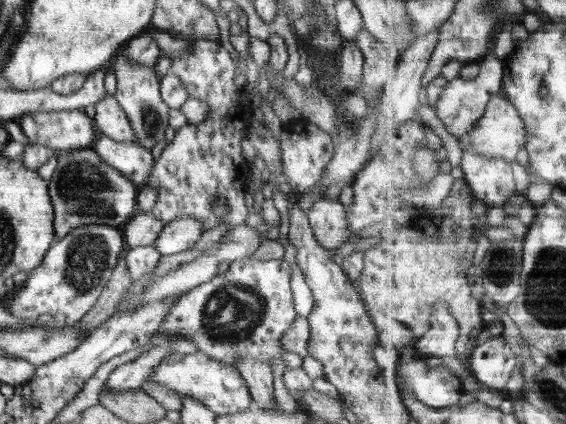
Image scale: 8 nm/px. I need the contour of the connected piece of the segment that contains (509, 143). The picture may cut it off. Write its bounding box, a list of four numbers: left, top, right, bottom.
[464,95,530,161]

